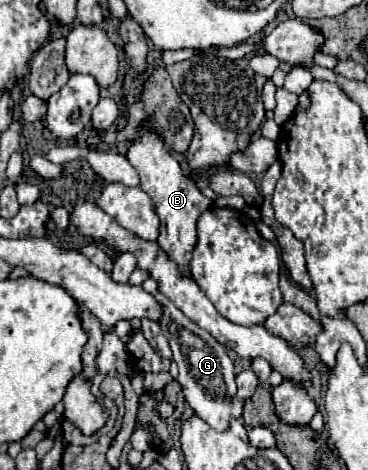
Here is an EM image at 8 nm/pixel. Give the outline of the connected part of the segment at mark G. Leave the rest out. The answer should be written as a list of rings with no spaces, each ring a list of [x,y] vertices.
[[[152,278],[144,280],[142,288],[154,294],[164,306],[160,328],[170,342],[170,348],[174,354],[172,360],[178,364],[178,370],[180,370],[178,382],[182,386],[186,402],[190,404],[190,408],[194,410],[198,418],[210,424],[210,428],[214,428],[216,432],[224,432],[226,428],[230,428],[230,420],[238,420],[244,412],[244,402],[238,400],[238,394],[236,394],[236,382],[234,382],[236,374],[234,374],[232,358],[226,354],[226,348],[218,344],[218,340],[214,340],[210,332],[202,330],[198,324],[188,320],[164,294],[158,292],[156,280]]]

